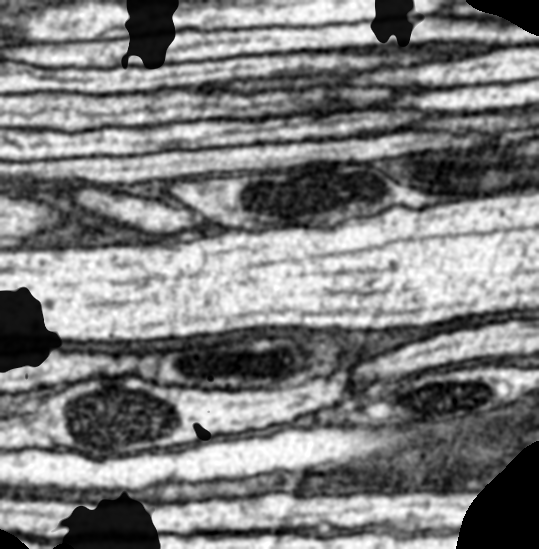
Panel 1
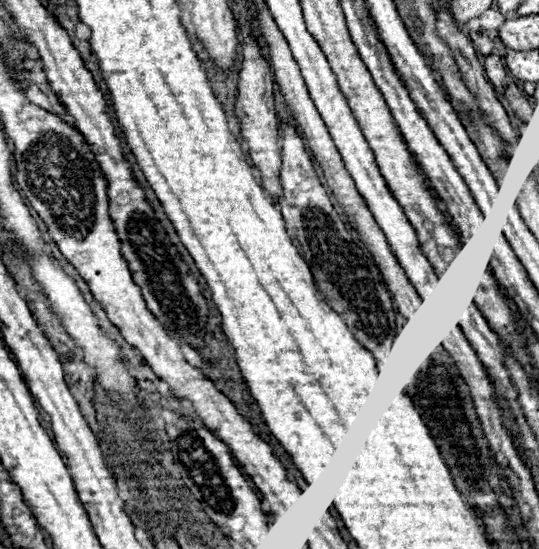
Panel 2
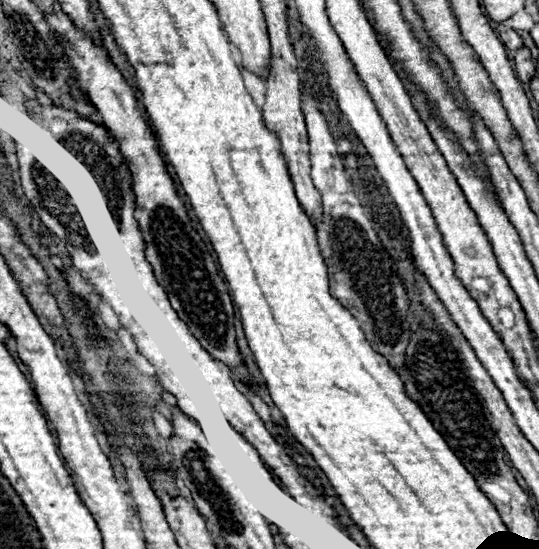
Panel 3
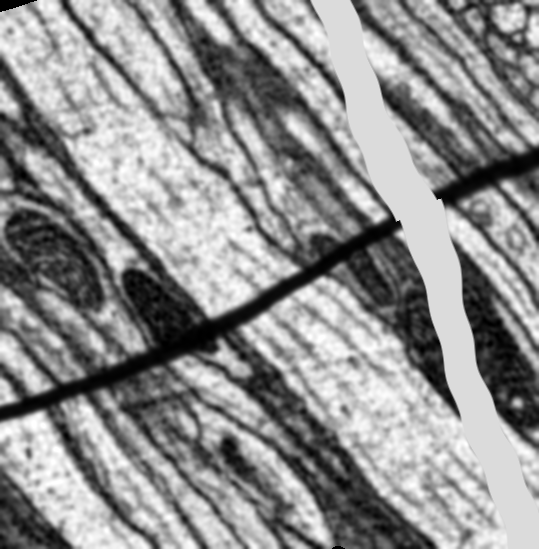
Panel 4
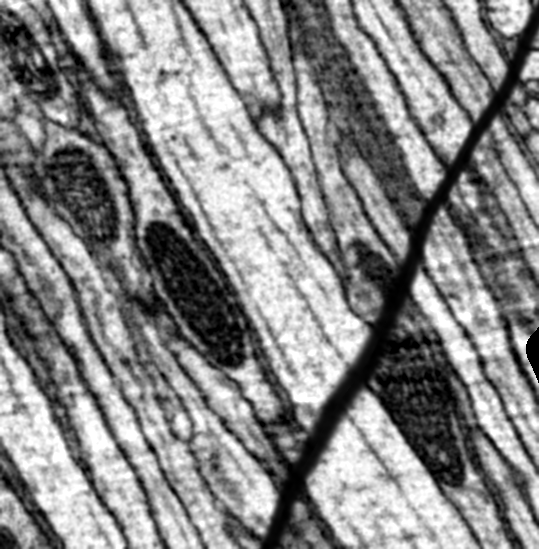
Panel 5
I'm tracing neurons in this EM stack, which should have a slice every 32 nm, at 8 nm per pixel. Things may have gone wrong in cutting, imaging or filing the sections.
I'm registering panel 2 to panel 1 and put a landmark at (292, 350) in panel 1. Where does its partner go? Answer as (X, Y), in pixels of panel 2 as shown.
(195, 317)

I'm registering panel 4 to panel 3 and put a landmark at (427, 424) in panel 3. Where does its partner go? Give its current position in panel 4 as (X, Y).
(434, 388)

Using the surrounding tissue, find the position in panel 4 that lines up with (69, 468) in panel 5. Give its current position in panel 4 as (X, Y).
(90, 499)

